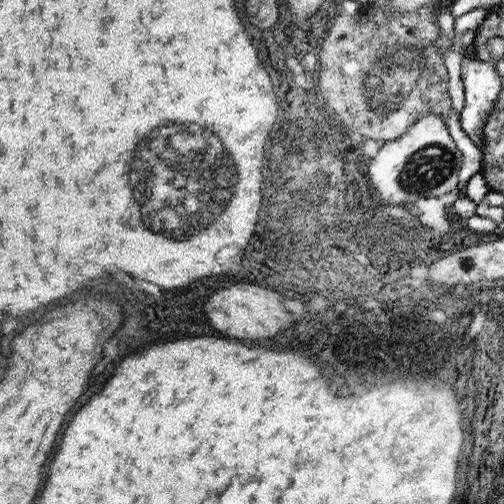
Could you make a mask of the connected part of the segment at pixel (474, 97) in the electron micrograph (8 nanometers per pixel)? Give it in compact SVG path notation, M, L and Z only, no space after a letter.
M462 50L461 79L464 83L465 104L460 114L461 128L474 140L480 151L484 150L482 130L492 107L498 100L502 78L495 72L494 64L467 58Z

